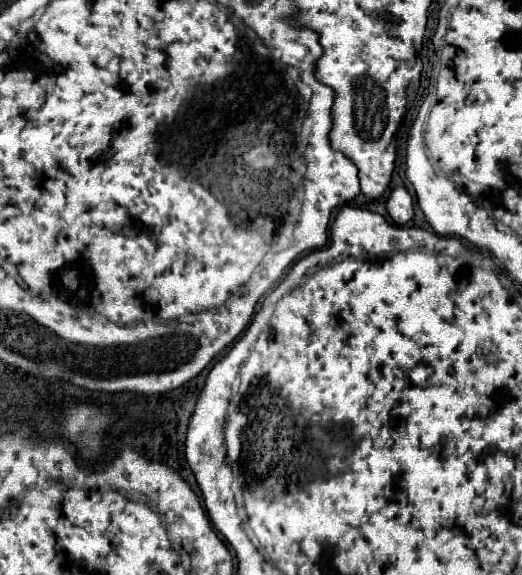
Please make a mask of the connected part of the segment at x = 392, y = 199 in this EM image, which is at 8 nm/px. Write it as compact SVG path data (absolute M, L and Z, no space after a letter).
M395 188L387 200L387 212L395 224L407 224L413 218L413 198L405 188Z

